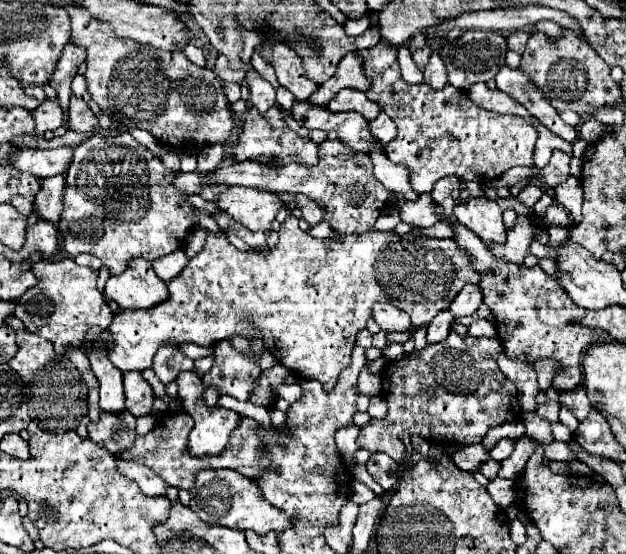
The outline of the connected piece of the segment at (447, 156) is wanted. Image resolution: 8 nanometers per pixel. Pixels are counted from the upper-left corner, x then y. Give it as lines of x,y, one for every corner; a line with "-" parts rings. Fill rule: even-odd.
379,41
375,47
363,49
361,55
365,73
371,79
367,99
375,101
397,123
397,137
385,145
385,153
393,163
409,169
413,191
429,193
433,183
443,175
459,175
463,181
487,185
515,165
533,165
537,131
523,117
485,111
467,97
467,91
451,85
437,91
425,83
409,85
401,77
393,79
391,75
401,73
397,49
389,43

